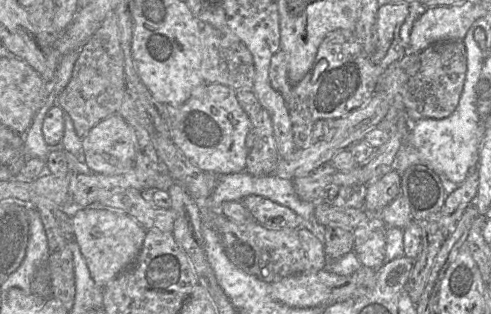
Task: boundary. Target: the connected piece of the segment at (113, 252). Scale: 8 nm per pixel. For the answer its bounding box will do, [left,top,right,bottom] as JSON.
[72,208,147,288]

